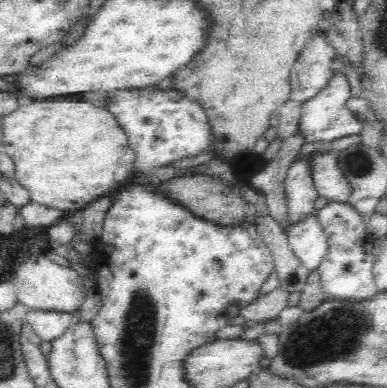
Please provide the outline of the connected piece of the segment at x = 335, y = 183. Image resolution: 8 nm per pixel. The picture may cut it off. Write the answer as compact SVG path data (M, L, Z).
M314 152L307 156L307 165L316 194L345 202L349 188L338 166L337 153Z

